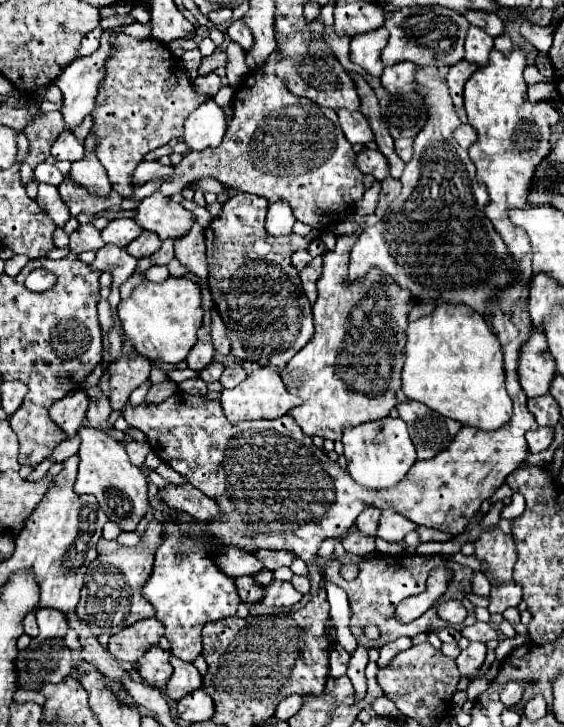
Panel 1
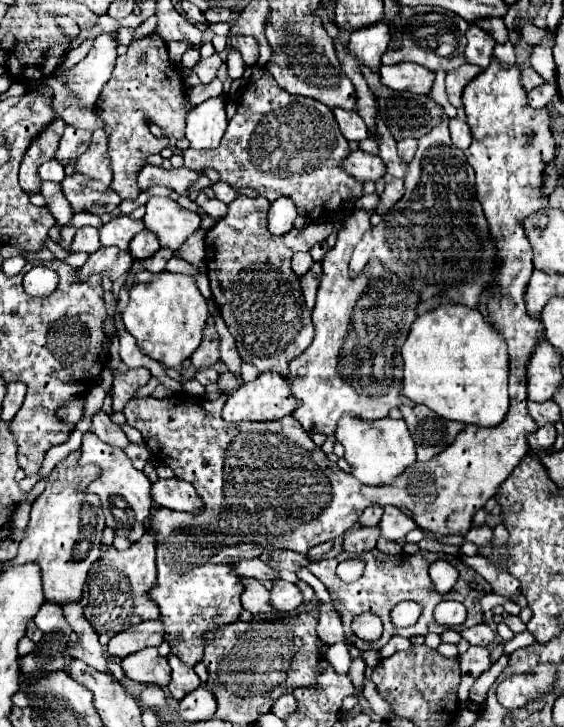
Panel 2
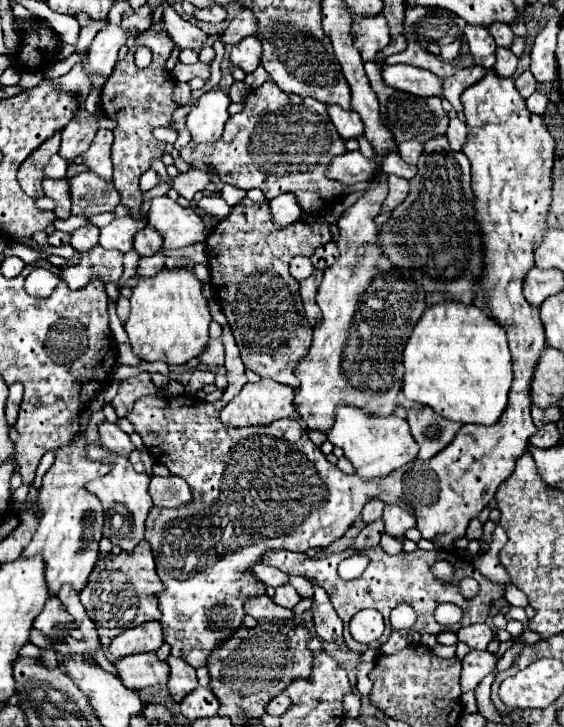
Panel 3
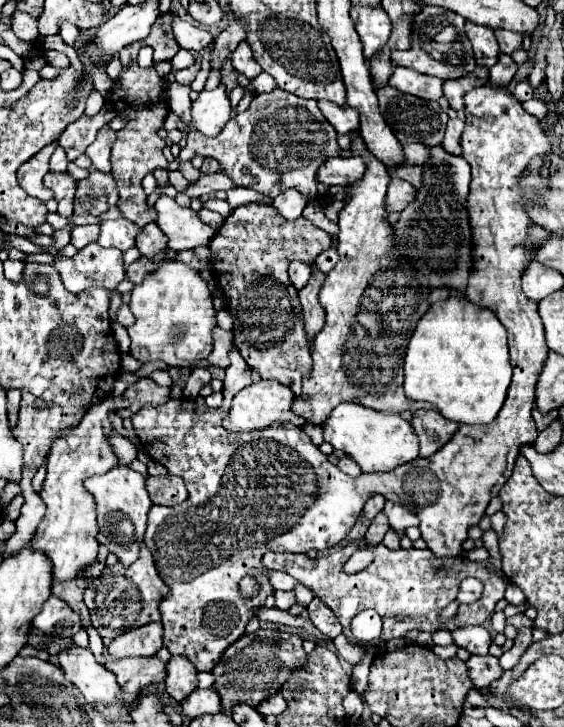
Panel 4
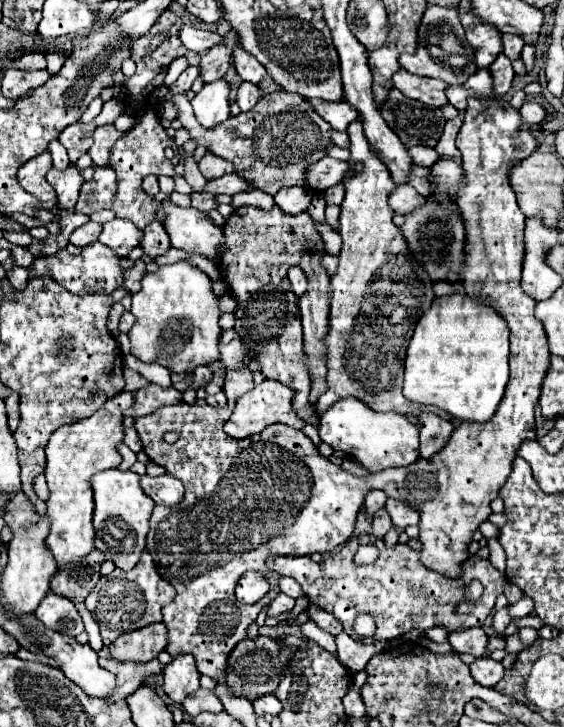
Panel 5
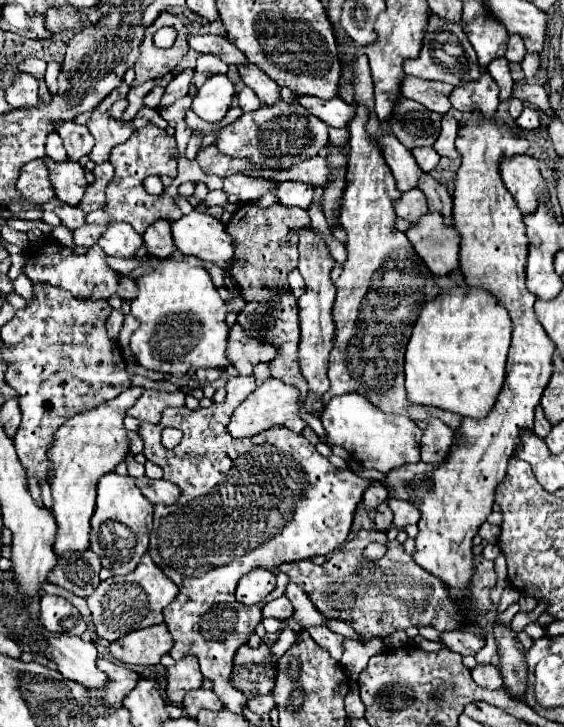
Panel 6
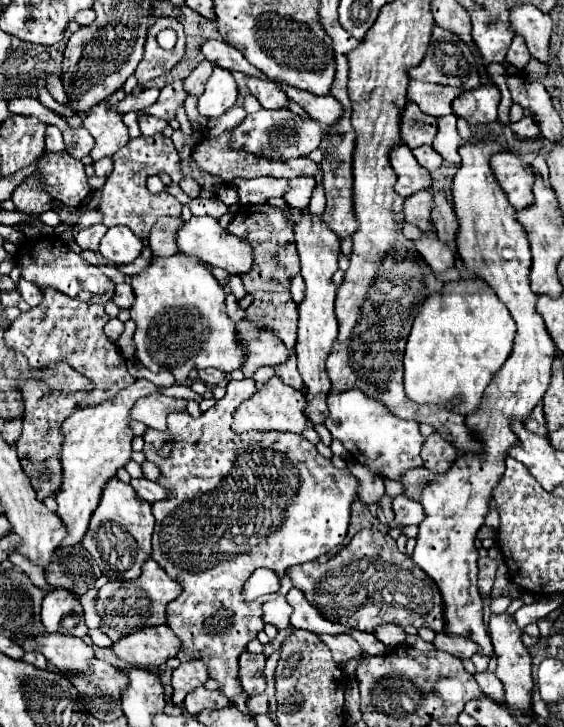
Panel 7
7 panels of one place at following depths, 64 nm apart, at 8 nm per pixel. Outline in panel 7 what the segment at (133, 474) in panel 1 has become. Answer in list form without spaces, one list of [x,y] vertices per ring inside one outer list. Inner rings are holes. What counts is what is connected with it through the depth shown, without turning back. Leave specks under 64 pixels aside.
[[[112,478],[102,492],[100,506],[90,518],[90,526],[82,540],[82,546],[92,554],[108,580],[136,580],[136,576],[142,574],[142,564],[152,554],[152,530],[154,516],[150,504],[146,500],[140,500],[136,492],[132,492],[130,484]]]

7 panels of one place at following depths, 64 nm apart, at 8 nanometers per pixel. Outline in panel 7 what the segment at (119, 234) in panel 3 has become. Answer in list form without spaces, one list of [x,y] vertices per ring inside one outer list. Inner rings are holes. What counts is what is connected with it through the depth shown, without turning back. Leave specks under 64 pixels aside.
[[[124,226],[110,228],[100,242],[100,254],[112,264],[134,262],[140,256],[142,248],[144,248],[144,242],[136,238],[130,228],[124,228]]]

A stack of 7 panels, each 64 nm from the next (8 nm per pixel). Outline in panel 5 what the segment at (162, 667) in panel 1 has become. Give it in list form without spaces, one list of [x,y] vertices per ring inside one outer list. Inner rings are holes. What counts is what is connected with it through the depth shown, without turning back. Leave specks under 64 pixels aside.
[[[100,658],[100,666],[116,676],[116,687],[108,698],[111,703],[125,700],[136,691],[136,688],[140,688],[140,684],[144,684],[148,676],[162,672],[158,660],[152,660],[148,664],[132,664],[132,662],[118,662],[114,658]]]

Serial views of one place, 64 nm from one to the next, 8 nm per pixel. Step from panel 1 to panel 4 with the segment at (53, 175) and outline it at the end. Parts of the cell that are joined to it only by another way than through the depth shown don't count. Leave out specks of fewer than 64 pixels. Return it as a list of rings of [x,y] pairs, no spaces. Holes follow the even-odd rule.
[[[56,146],[52,158],[50,158],[50,170],[52,172],[66,172],[68,170],[68,158],[62,146]]]

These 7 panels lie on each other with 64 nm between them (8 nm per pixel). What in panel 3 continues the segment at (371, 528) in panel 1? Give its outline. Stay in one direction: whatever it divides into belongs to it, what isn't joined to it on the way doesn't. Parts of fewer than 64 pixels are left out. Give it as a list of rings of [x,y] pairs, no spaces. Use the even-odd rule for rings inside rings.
[[[370,500],[364,510],[362,510],[362,520],[368,524],[372,520],[378,520],[382,516],[382,510],[384,510],[384,502],[382,500]]]

